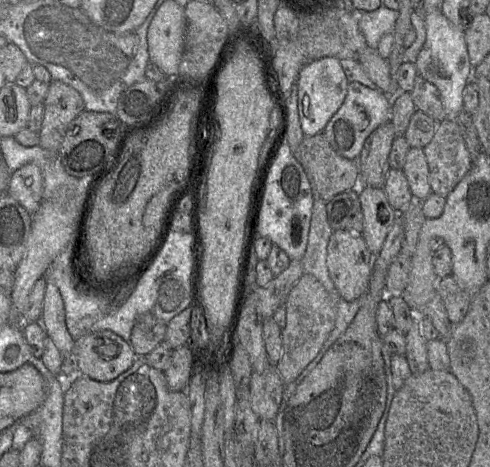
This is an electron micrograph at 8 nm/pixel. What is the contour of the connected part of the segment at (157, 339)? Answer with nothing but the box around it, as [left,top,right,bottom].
[129,313,166,357]

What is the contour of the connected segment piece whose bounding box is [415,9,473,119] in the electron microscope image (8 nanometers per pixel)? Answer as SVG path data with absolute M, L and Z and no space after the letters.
M441 9L424 14L423 17L426 40L415 62L417 73L438 89L446 117L456 119L463 110L464 88L471 80L473 71L465 41L465 29L450 23Z

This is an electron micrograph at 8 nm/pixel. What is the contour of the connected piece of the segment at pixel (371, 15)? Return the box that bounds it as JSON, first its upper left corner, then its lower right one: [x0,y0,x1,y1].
[358,5,400,49]

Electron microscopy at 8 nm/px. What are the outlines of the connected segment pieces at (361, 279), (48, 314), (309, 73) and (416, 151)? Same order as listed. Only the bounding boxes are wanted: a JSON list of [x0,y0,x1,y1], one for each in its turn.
[[327,230,371,301],[41,282,75,358],[298,57,349,136],[402,147,432,201]]

